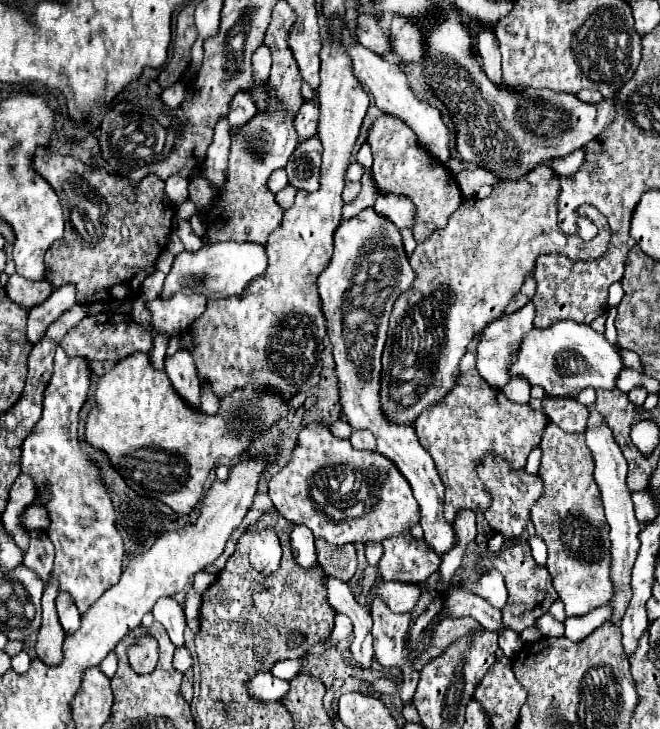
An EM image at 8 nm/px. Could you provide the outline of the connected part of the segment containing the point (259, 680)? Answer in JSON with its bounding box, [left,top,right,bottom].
[252,672,290,700]

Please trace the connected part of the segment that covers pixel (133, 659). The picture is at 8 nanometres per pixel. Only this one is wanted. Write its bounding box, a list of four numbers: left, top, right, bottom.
[128,638,158,674]

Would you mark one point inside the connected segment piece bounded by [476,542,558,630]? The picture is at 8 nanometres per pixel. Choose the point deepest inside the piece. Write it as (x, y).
(530, 593)

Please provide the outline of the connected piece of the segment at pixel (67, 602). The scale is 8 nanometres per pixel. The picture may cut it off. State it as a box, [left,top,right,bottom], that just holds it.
[56,594,80,634]

